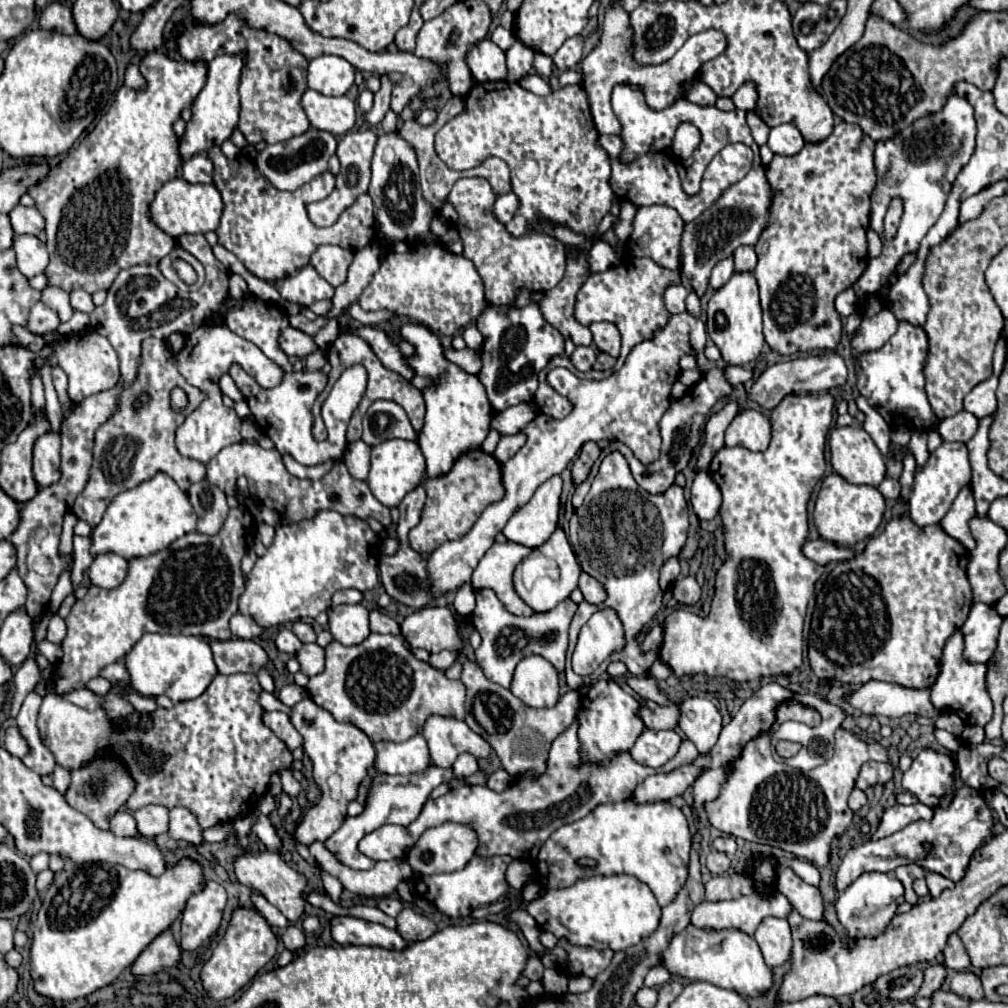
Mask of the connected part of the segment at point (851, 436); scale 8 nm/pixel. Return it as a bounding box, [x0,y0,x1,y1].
[829,425,885,485]

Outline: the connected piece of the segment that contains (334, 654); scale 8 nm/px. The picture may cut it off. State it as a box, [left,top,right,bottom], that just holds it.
[305,633,465,743]

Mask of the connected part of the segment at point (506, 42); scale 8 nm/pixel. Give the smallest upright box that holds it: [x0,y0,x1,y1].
[491,25,515,51]

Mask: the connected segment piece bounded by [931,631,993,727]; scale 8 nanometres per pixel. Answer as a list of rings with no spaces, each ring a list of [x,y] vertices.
[[[955,631],[943,649],[943,659],[941,659],[941,671],[937,681],[931,687],[931,697],[933,703],[939,709],[951,709],[955,711],[963,721],[971,723],[971,725],[979,725],[985,727],[991,721],[993,715],[993,701],[987,693],[987,665],[971,665],[967,661],[963,661],[963,633]]]

